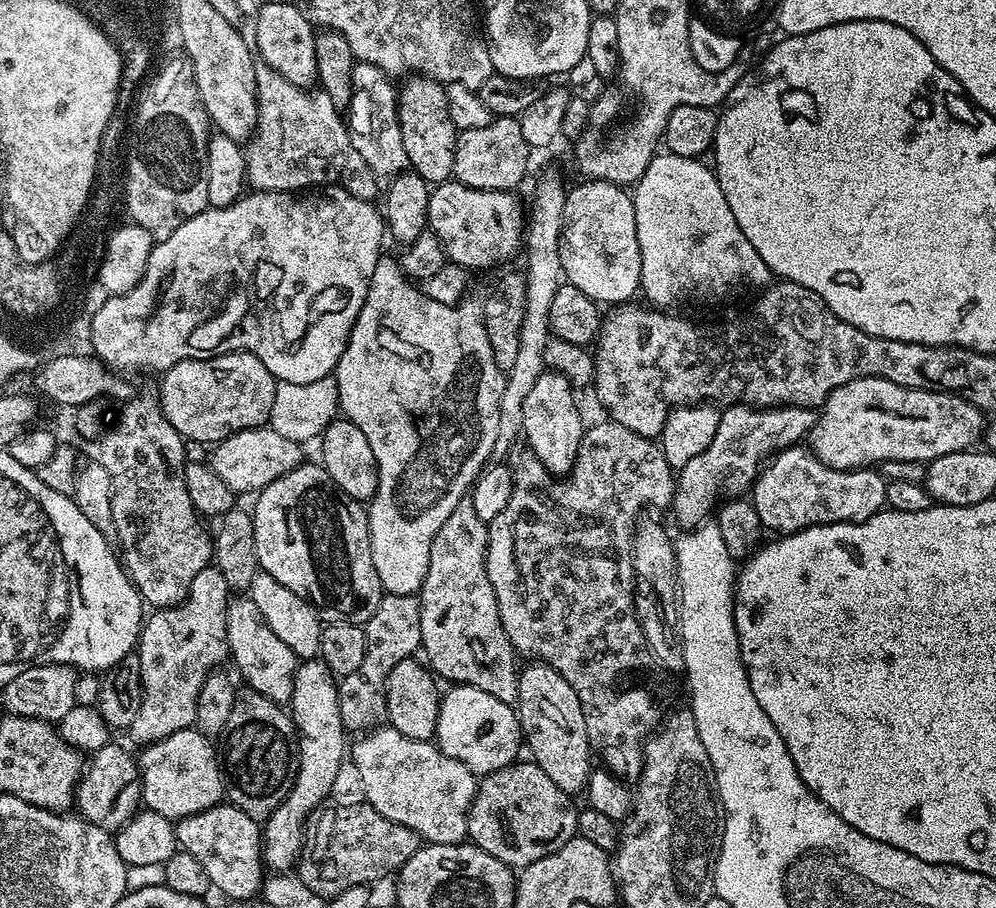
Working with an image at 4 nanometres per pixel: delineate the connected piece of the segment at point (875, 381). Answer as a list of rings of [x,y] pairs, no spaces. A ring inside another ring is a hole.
[[[861,376],[857,379],[849,380],[846,384],[837,384],[836,387],[828,393],[826,399],[823,401],[822,409],[823,408],[824,413],[822,411],[819,413],[816,424],[806,437],[807,443],[812,443],[812,448],[810,448],[811,455],[815,456],[817,460],[821,460],[827,468],[855,470],[857,468],[875,465],[875,460],[883,460],[883,462],[887,461],[891,453],[894,451],[894,442],[898,438],[904,437],[905,434],[911,432],[916,426],[920,425],[921,412],[924,412],[925,405],[923,394],[918,388],[903,388],[902,386],[898,386],[889,380],[880,380],[877,376]]]

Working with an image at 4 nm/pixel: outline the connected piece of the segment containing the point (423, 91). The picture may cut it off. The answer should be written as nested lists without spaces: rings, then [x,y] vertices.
[[[412,76],[399,89],[398,116],[409,167],[429,185],[447,183],[454,171],[458,129],[449,116],[447,89],[427,77]]]

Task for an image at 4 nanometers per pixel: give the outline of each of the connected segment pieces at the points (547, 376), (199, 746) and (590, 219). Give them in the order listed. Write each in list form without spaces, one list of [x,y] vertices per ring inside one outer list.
[[[553,370],[541,371],[522,406],[522,434],[532,446],[535,459],[549,475],[561,471],[562,474],[566,468],[565,464],[570,464],[576,459],[581,438],[586,431],[586,424],[582,422],[570,383],[571,379],[565,373]]]
[[[181,730],[145,747],[138,756],[144,800],[148,803],[145,805],[173,822],[217,807],[225,799],[224,772],[216,765],[216,748],[212,744],[215,743],[198,731]]]
[[[590,178],[585,180],[586,182],[570,188],[567,191],[566,200],[563,204],[563,230],[561,232],[561,238],[559,240],[559,254],[562,268],[566,272],[568,283],[582,291],[585,296],[593,300],[597,304],[608,303],[608,306],[614,306],[617,304],[625,303],[630,299],[633,299],[634,292],[639,291],[640,277],[636,274],[636,270],[641,270],[641,254],[639,252],[639,240],[637,238],[636,220],[635,220],[635,206],[633,197],[629,194],[627,189],[624,189],[621,185],[616,185],[604,179]]]

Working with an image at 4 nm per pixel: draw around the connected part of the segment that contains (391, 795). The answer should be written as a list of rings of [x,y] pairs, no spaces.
[[[386,728],[384,732],[380,733],[378,738],[364,738],[357,742],[356,746],[351,747],[350,756],[353,756],[354,762],[356,764],[356,770],[362,784],[362,788],[366,794],[364,796],[365,801],[370,803],[373,808],[375,808],[381,815],[390,819],[391,821],[396,821],[398,824],[402,824],[417,833],[417,835],[427,843],[433,844],[457,844],[461,843],[468,834],[467,825],[467,812],[471,807],[472,801],[475,799],[478,793],[478,784],[475,775],[471,770],[467,769],[465,765],[460,764],[456,759],[450,759],[446,757],[435,743],[431,741],[408,739],[398,731],[394,731],[391,728]]]

